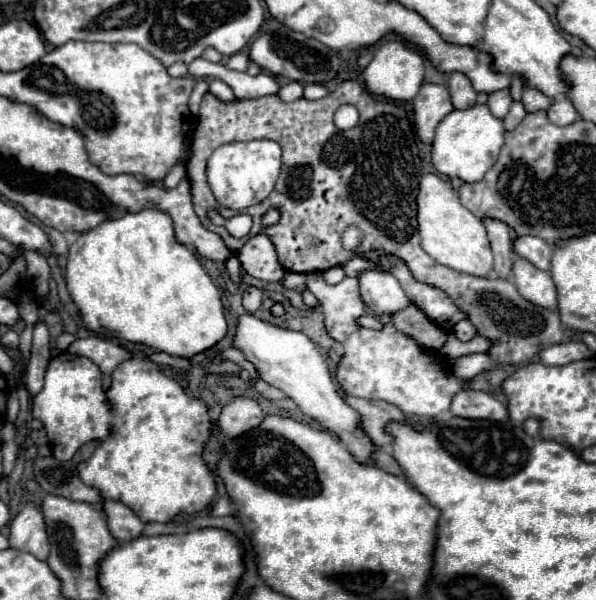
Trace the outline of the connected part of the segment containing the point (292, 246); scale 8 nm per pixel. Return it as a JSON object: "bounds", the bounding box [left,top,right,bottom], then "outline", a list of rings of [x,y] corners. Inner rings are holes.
{"bounds":[186,81,564,363],"outline":[[[344,81],[328,97],[318,101],[300,97],[286,103],[278,95],[266,95],[224,103],[212,93],[206,93],[200,105],[198,127],[190,145],[186,173],[192,183],[194,209],[202,225],[208,231],[218,233],[230,251],[238,251],[250,237],[266,233],[272,239],[278,261],[286,271],[310,273],[344,265],[354,255],[380,249],[404,259],[418,281],[440,287],[456,299],[460,309],[468,313],[476,331],[496,341],[488,351],[494,363],[524,363],[530,361],[542,347],[564,341],[564,329],[556,309],[550,311],[522,299],[512,281],[458,273],[436,263],[422,249],[416,223],[416,195],[422,173],[412,115],[404,103],[372,95],[356,81]],[[344,103],[354,105],[360,113],[358,125],[348,131],[336,129],[332,121],[334,111]],[[250,139],[276,141],[282,147],[282,171],[274,191],[262,203],[242,211],[254,221],[250,235],[234,239],[226,227],[214,225],[208,219],[208,209],[216,209],[224,219],[234,217],[234,211],[222,207],[214,199],[206,183],[204,165],[216,147],[230,141]],[[272,205],[280,205],[282,219],[272,227],[264,227],[260,217]],[[346,227],[360,227],[364,231],[356,253],[348,253],[342,247],[342,233]]]}

